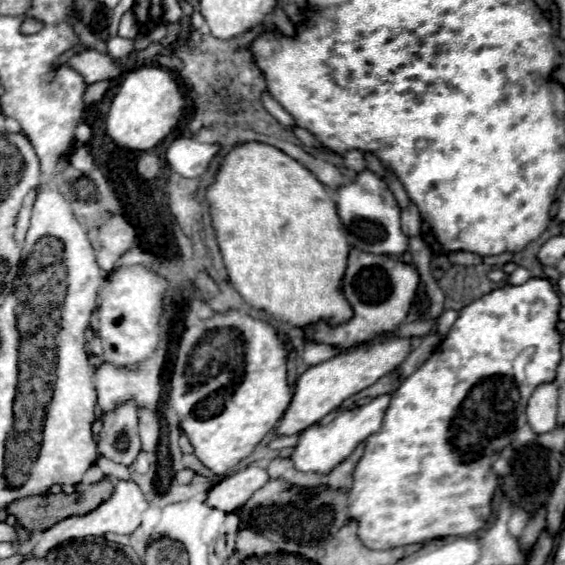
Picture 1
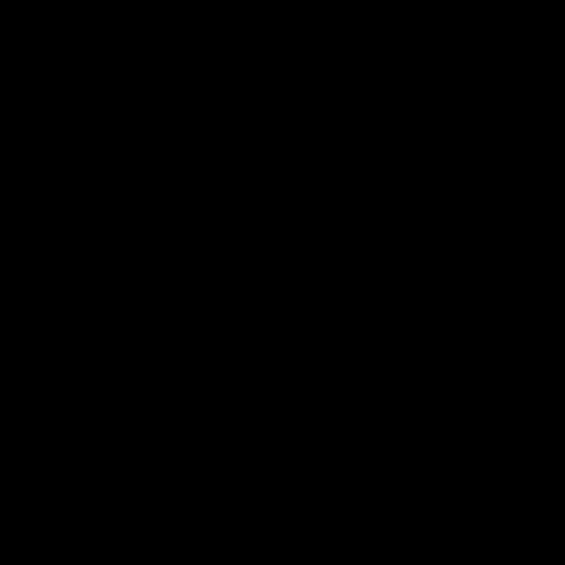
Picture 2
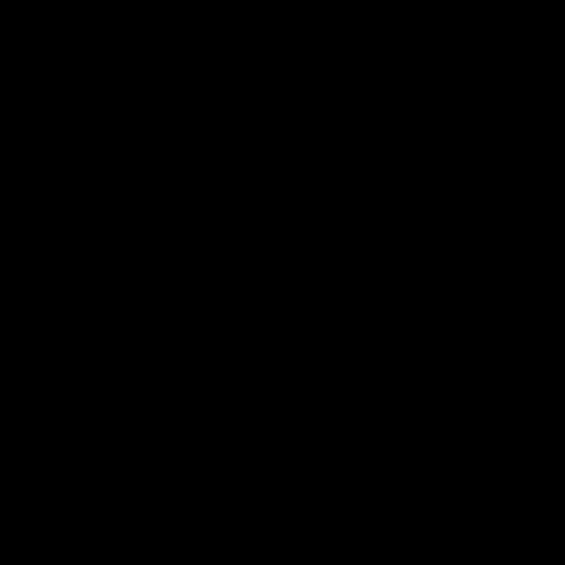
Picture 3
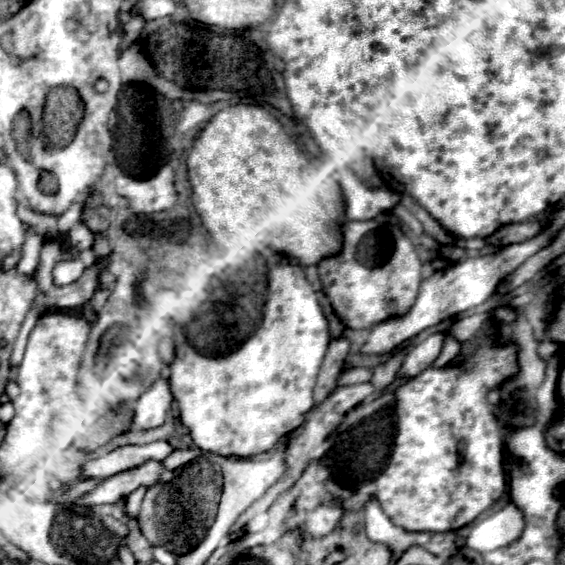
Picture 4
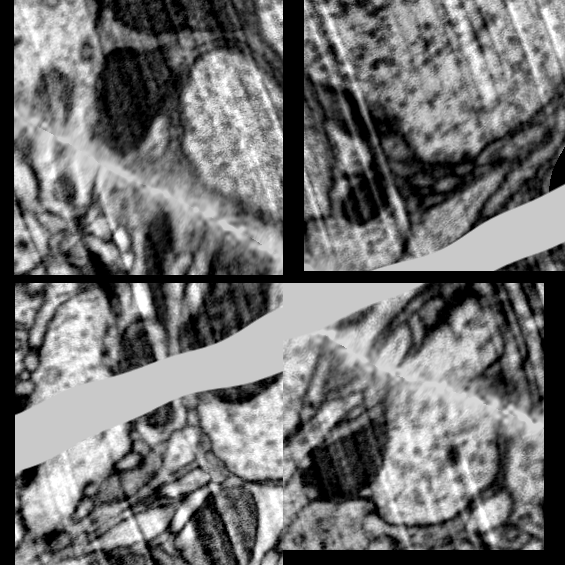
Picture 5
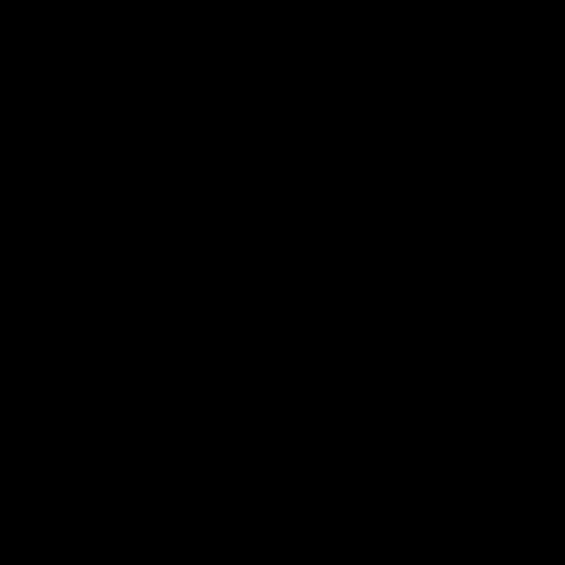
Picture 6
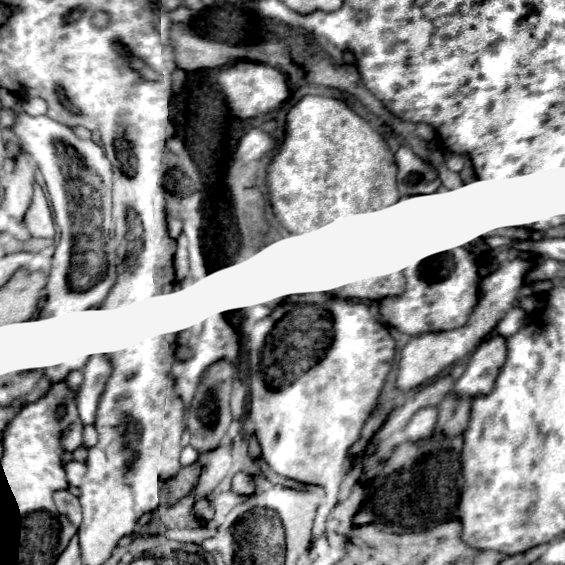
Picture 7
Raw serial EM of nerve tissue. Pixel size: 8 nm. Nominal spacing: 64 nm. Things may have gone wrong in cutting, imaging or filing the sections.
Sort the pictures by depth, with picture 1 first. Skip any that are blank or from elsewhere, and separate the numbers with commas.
1, 7, 5, 4

